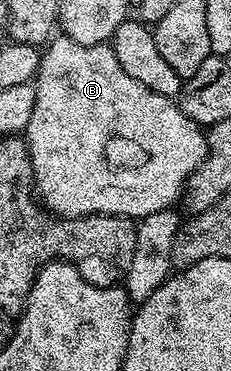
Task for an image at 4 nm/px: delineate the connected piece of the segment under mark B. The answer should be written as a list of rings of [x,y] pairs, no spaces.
[[[56,37],[43,48],[40,57],[40,69],[36,72],[34,80],[36,84],[36,100],[34,101],[34,113],[30,113],[30,121],[26,128],[26,142],[28,152],[32,158],[32,177],[34,191],[39,202],[51,214],[61,219],[77,219],[83,215],[122,215],[126,219],[139,221],[145,219],[150,213],[167,211],[173,206],[175,199],[183,196],[188,178],[194,173],[194,169],[208,155],[208,140],[200,124],[190,121],[186,113],[182,113],[179,102],[173,101],[169,96],[159,95],[146,85],[134,81],[129,77],[126,69],[118,65],[118,57],[114,57],[111,46],[108,43],[98,45],[78,45],[78,41]]]

